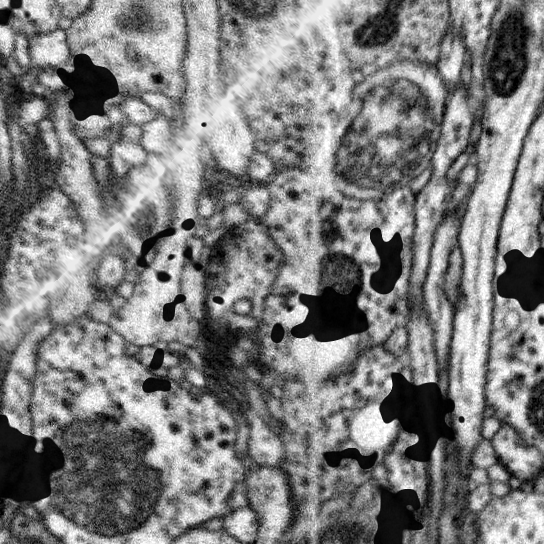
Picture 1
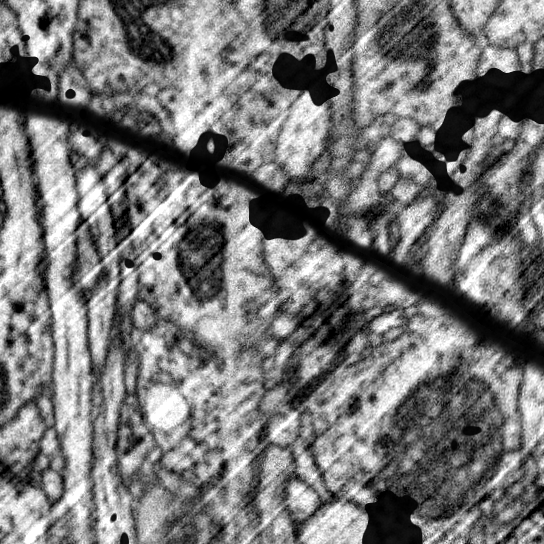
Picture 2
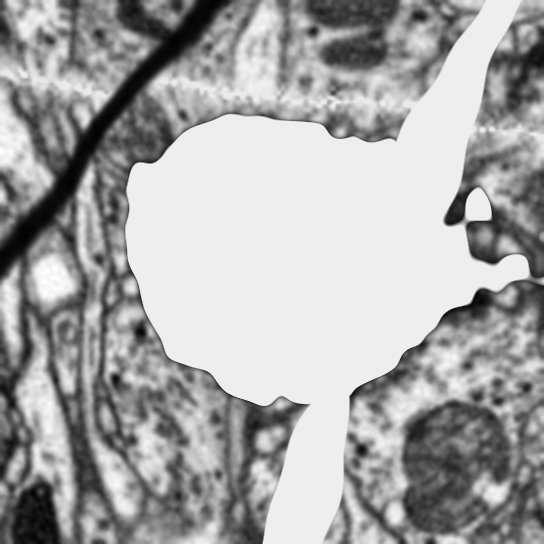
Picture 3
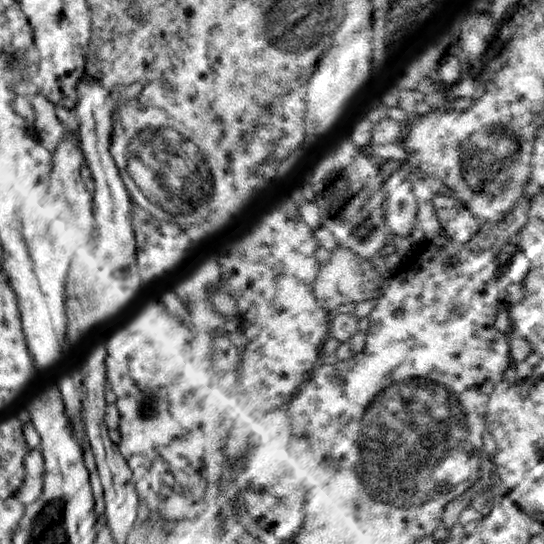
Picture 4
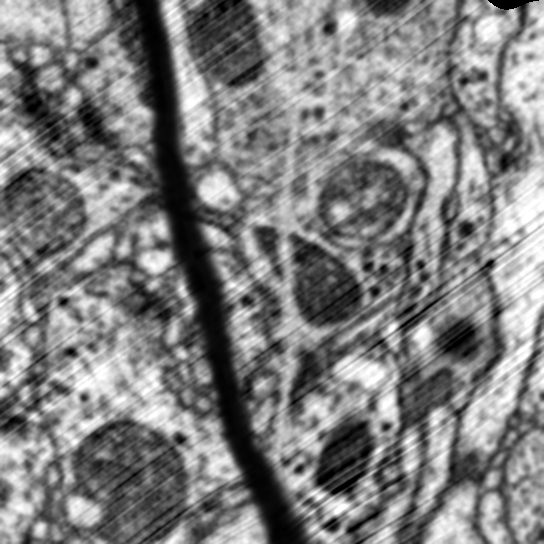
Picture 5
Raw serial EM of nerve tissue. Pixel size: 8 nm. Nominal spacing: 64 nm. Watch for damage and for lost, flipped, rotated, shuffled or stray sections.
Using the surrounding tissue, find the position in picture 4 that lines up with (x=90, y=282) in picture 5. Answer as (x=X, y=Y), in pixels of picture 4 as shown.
(x=455, y=238)

